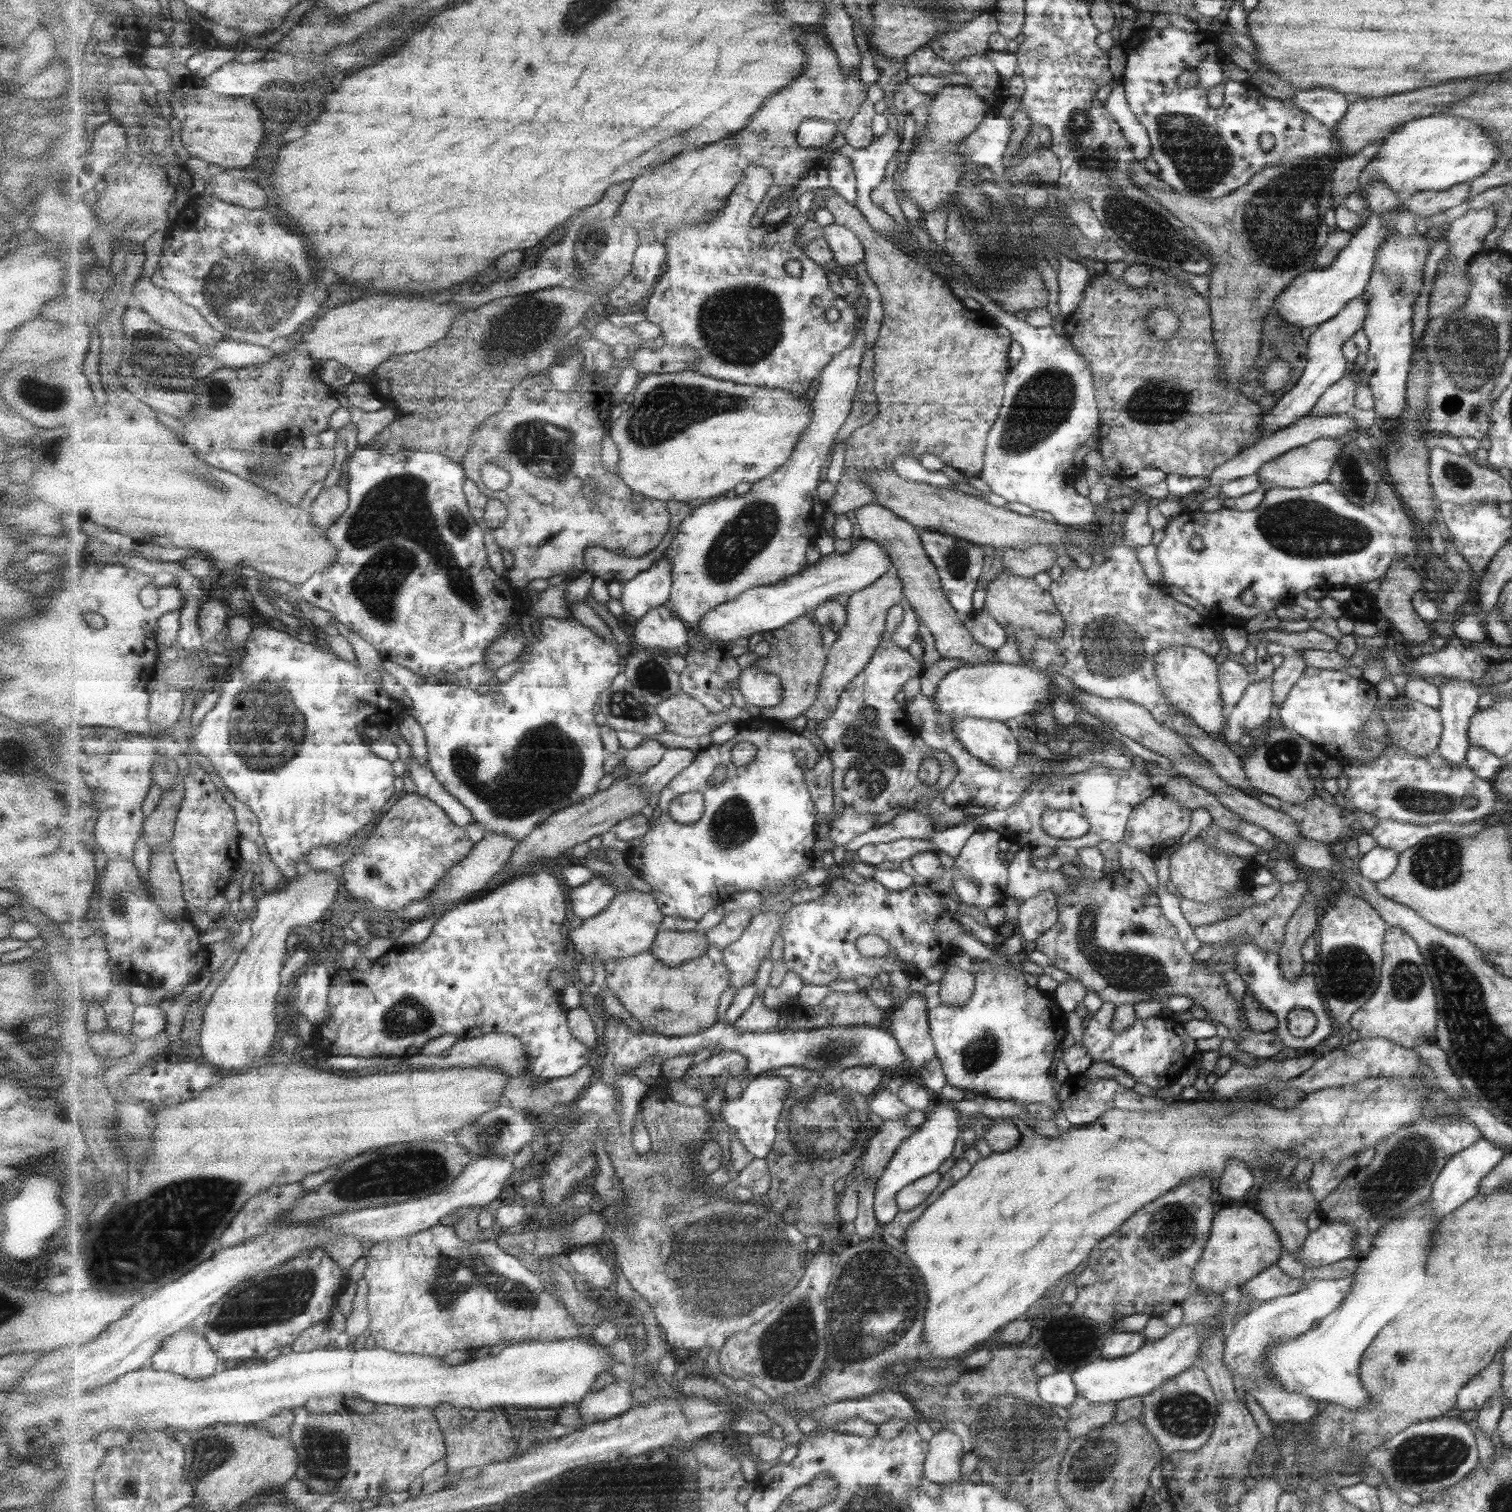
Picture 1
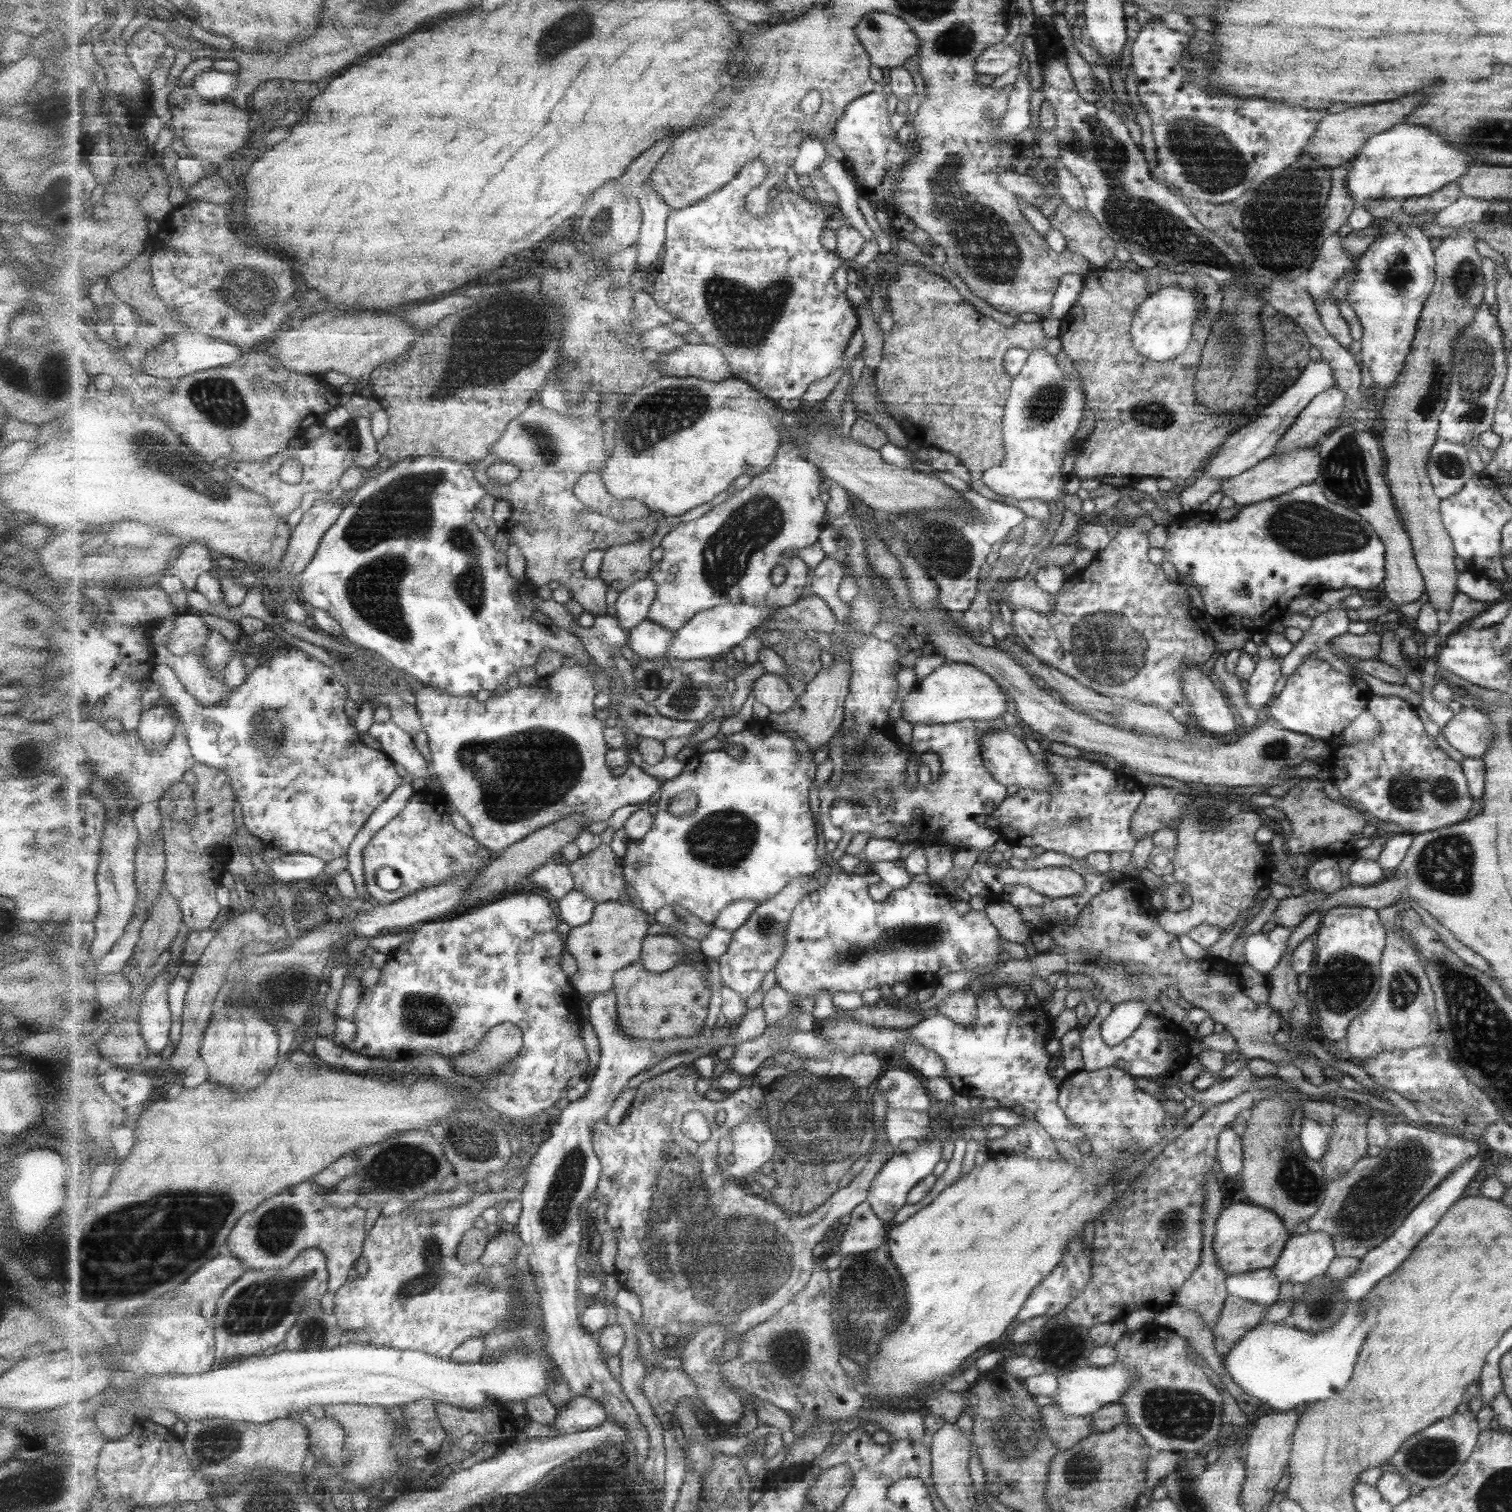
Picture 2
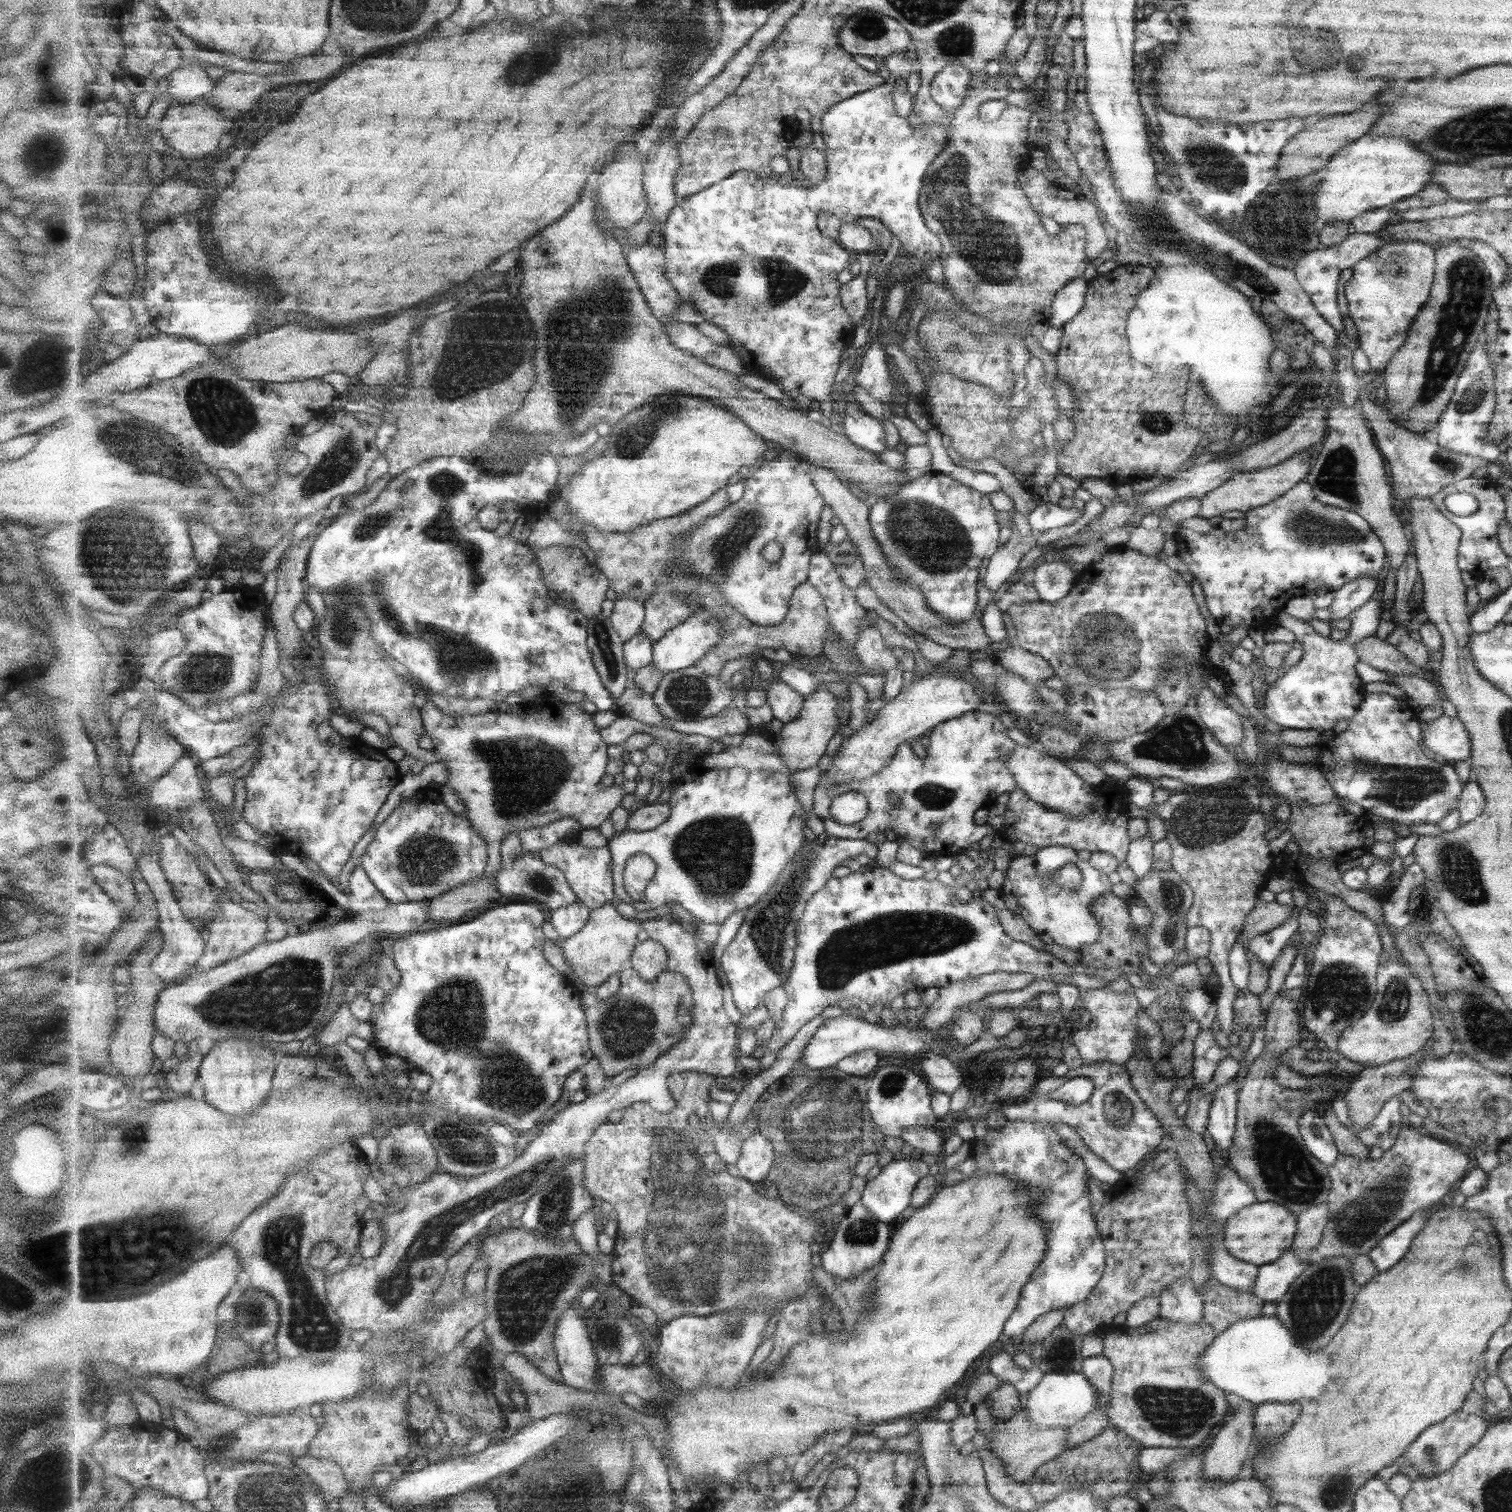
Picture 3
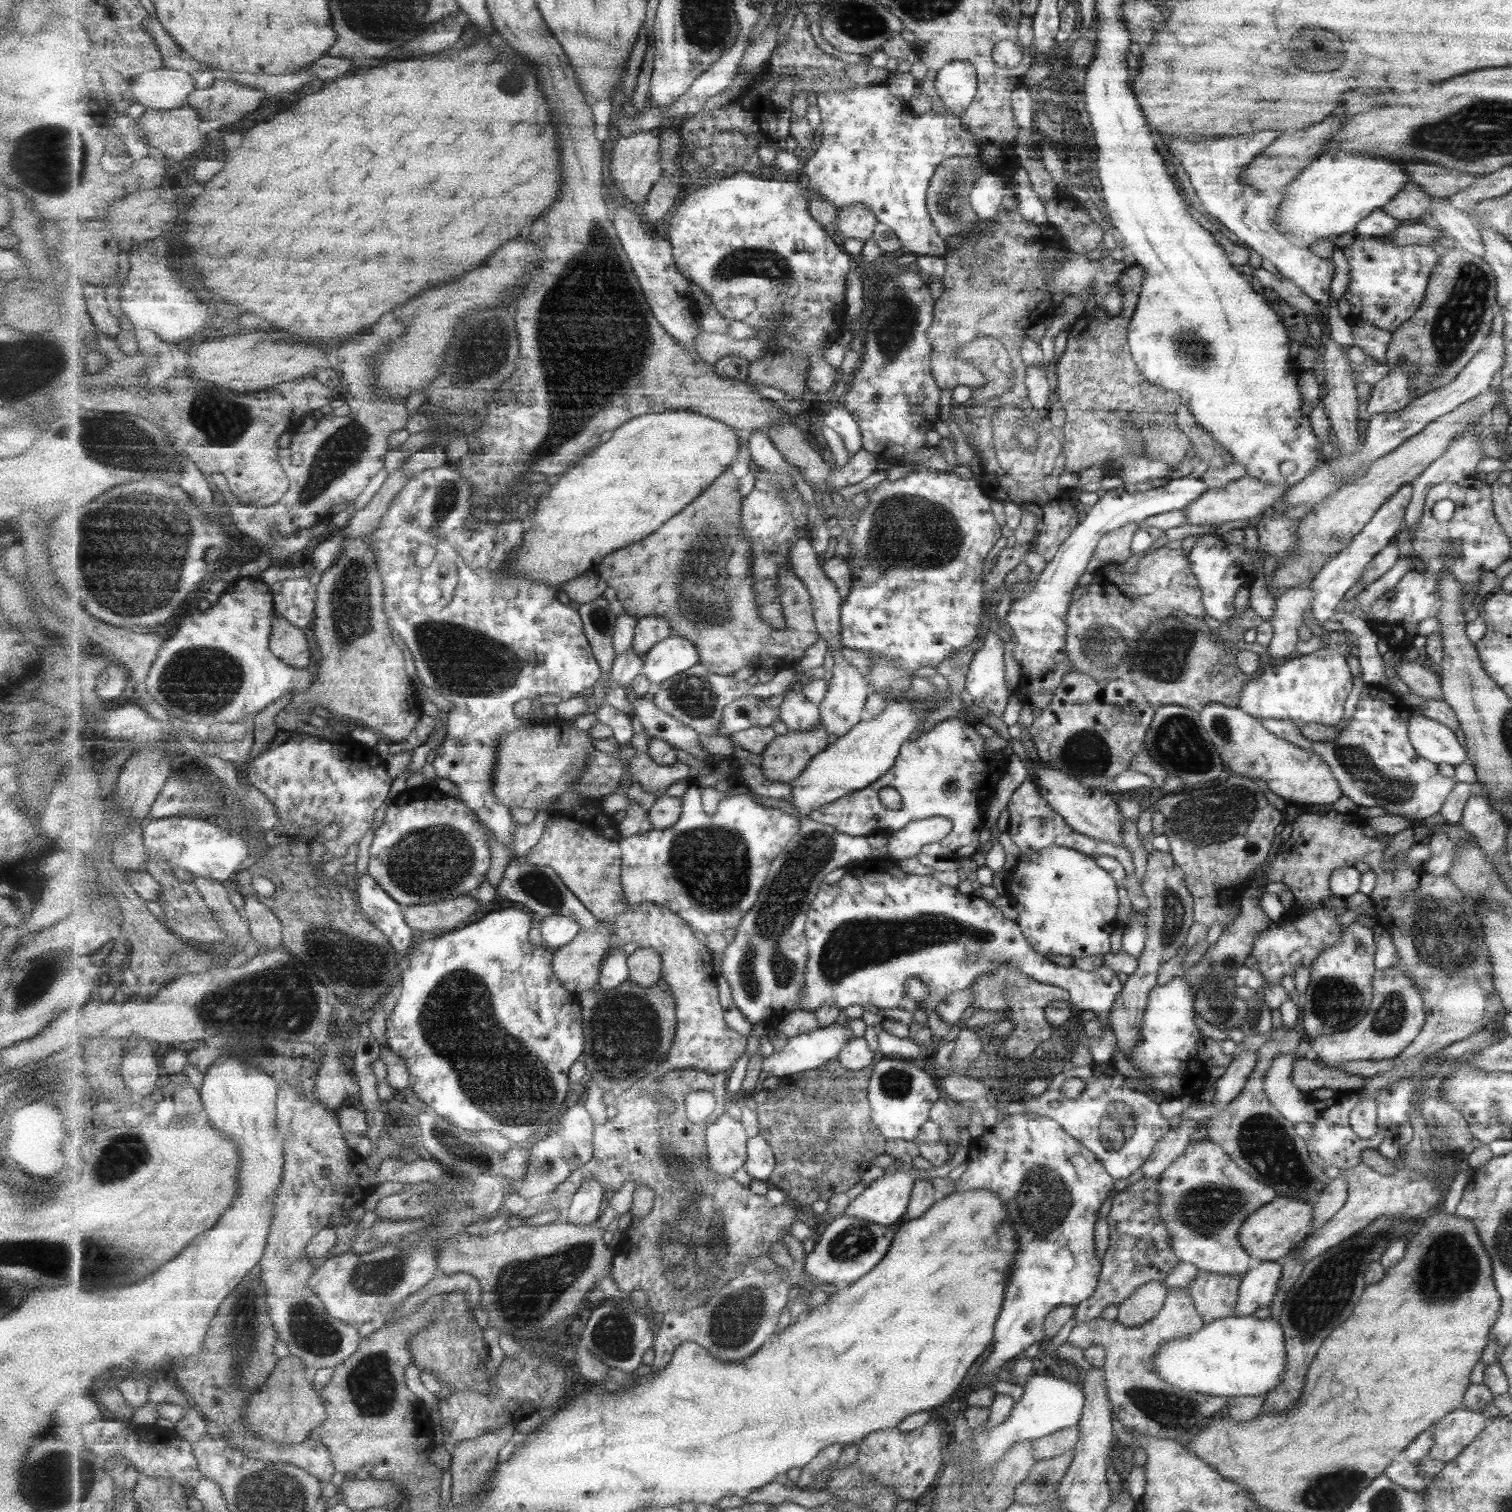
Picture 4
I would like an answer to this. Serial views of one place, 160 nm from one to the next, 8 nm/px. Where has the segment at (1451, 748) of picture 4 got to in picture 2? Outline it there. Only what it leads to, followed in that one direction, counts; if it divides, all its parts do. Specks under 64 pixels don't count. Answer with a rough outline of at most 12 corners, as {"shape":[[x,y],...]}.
{"shape":[[1463,707],[1439,736],[1464,757],[1487,753],[1493,728]]}

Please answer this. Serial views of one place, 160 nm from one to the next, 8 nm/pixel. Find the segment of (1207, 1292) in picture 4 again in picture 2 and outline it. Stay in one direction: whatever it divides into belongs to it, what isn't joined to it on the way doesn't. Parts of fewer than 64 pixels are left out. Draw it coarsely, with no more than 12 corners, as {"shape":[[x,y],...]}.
{"shape":[[1227,1295],[1213,1325],[1215,1352],[1227,1354],[1258,1324],[1264,1306]]}

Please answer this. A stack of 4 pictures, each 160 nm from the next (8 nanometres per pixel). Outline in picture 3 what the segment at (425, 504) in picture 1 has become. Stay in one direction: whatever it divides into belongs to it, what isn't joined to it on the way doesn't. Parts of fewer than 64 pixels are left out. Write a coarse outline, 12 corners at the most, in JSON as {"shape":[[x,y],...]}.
{"shape":[[451,455],[389,479],[313,545],[427,693],[556,680],[617,703],[533,547],[478,514],[545,501]]}

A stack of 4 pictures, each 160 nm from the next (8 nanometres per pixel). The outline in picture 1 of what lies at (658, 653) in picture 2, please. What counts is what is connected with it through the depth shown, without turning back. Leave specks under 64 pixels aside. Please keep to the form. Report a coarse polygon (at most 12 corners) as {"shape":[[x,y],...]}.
{"shape":[[652,608],[629,631],[637,650],[684,652],[689,625]]}

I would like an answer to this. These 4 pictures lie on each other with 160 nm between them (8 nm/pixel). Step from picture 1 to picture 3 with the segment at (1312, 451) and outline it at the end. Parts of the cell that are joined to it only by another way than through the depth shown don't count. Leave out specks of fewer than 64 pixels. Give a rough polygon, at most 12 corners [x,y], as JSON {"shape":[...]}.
{"shape":[[1306,454],[1236,472],[1200,498],[1197,516],[1242,515],[1307,476]]}

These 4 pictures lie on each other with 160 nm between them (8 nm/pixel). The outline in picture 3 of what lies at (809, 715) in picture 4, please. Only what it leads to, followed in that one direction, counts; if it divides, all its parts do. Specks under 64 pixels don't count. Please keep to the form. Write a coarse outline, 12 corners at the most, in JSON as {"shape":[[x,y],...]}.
{"shape":[[772,679],[766,693],[775,719],[801,716],[806,696]]}

